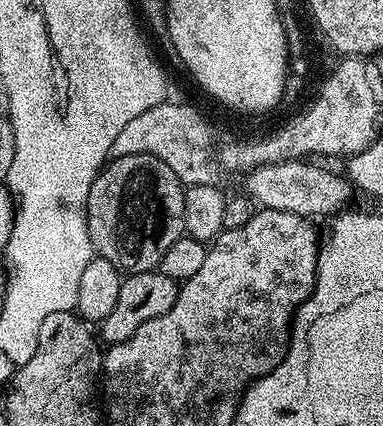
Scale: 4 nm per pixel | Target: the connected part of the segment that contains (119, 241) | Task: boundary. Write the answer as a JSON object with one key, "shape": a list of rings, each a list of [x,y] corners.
{"shape":[[[123,155],[112,158],[97,174],[87,195],[87,231],[94,254],[113,263],[125,275],[154,272],[160,266],[163,255],[167,255],[167,247],[171,247],[171,243],[175,243],[175,239],[185,233],[185,191],[186,186],[181,184],[175,171],[171,171],[167,163],[151,155]]]}

